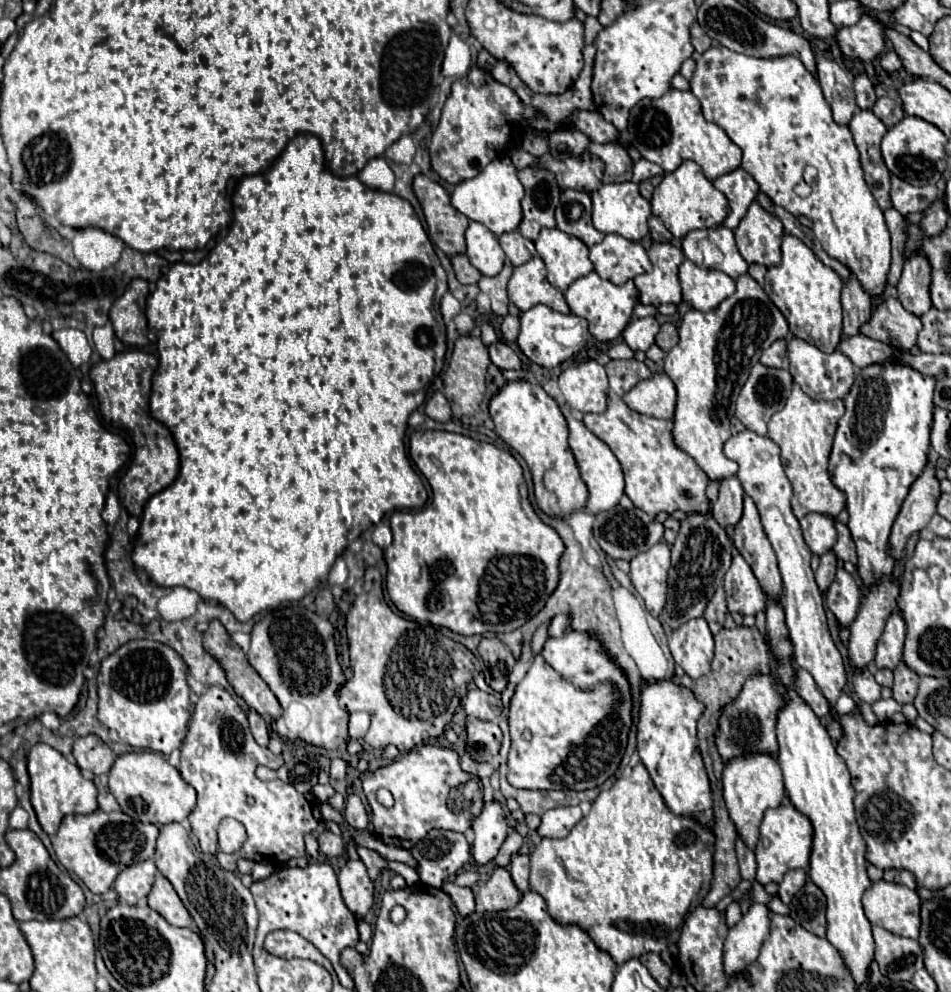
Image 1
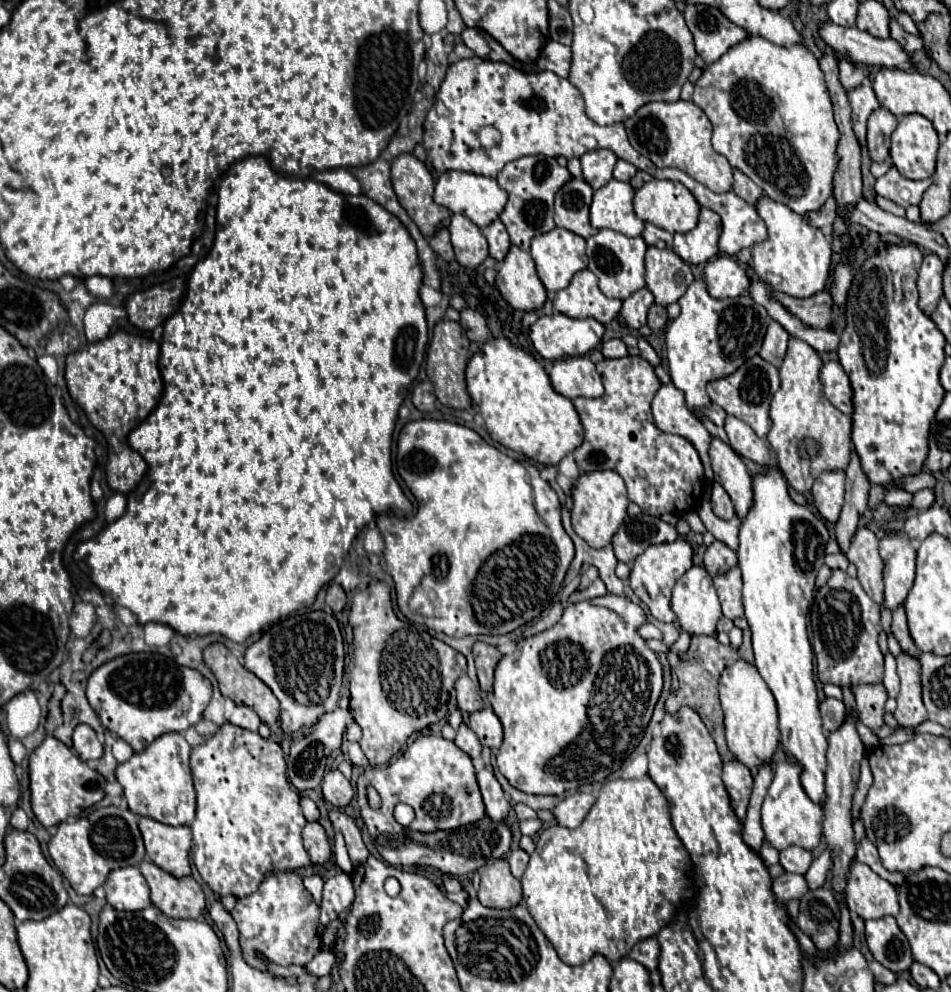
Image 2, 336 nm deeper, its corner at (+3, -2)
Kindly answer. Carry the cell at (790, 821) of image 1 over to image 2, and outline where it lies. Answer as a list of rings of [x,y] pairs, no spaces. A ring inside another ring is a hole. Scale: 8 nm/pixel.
[[[781,760],[775,764],[775,778],[769,786],[769,792],[763,802],[761,810],[761,820],[763,820],[763,830],[765,830],[765,840],[777,848],[789,848],[791,844],[803,846],[807,850],[813,850],[819,840],[821,840],[821,822],[823,822],[823,808],[821,804],[815,804],[803,790],[801,786],[801,776],[803,768],[793,762],[793,760]]]

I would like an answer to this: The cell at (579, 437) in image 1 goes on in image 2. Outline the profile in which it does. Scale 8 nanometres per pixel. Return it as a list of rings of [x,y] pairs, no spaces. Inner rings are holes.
[[[593,472],[591,476],[579,476],[577,486],[573,490],[573,528],[591,548],[603,548],[611,542],[619,526],[623,524],[627,516],[627,504],[627,490],[623,478],[617,472]]]

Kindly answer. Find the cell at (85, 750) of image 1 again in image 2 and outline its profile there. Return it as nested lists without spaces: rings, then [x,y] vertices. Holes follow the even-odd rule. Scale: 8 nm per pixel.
[[[79,724],[73,732],[73,750],[81,760],[99,760],[103,756],[103,744],[99,742],[95,730],[87,724]]]

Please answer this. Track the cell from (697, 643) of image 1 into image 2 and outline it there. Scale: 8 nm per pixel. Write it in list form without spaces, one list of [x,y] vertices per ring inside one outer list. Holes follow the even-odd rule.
[[[693,566],[677,580],[671,606],[681,630],[691,634],[713,634],[721,618],[721,606],[711,576],[703,566]]]

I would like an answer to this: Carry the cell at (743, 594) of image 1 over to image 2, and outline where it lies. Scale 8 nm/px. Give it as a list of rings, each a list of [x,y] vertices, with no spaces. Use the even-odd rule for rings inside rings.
[[[731,568],[725,574],[717,574],[713,578],[713,586],[717,590],[723,616],[729,620],[743,618],[743,602],[741,602],[741,572],[739,568]]]

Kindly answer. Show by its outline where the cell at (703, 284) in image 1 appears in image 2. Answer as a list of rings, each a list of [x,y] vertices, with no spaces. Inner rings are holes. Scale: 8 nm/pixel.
[[[717,256],[707,262],[703,278],[713,298],[737,298],[749,294],[751,278],[747,270],[731,256]]]

